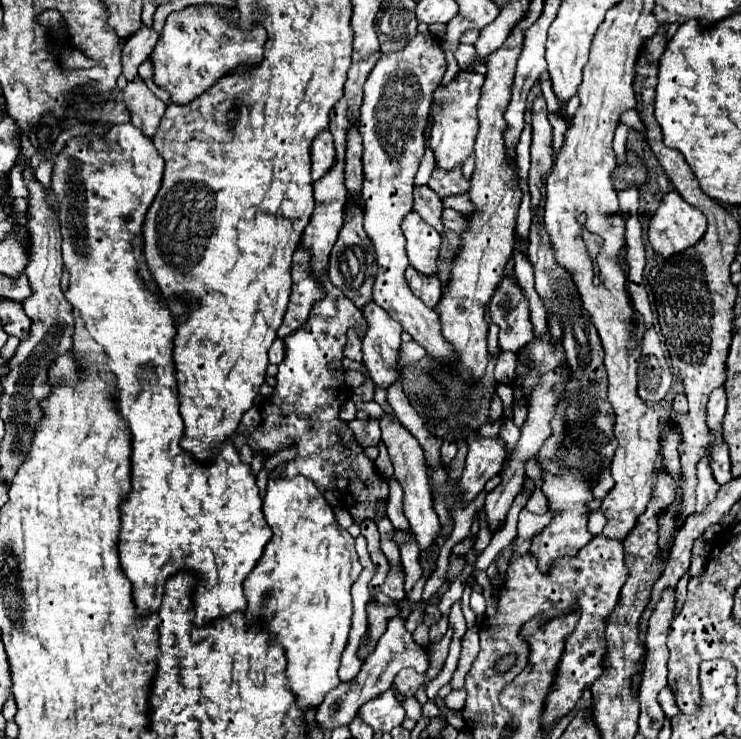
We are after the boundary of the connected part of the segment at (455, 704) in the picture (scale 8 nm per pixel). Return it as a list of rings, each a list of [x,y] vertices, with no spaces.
[[[464,688],[452,690],[450,694],[446,696],[446,706],[448,706],[450,710],[460,710],[465,704],[466,696]]]

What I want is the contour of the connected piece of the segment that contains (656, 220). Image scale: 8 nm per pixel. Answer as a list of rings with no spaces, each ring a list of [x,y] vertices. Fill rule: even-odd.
[[[676,190],[668,192],[662,198],[658,210],[654,212],[654,216],[650,218],[650,224],[648,224],[648,240],[650,240],[652,248],[658,254],[662,254],[664,258],[694,246],[704,236],[704,232],[706,232],[706,216],[698,208],[690,206]]]

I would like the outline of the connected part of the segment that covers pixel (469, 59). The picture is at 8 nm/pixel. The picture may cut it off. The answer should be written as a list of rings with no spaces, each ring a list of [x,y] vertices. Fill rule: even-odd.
[[[460,44],[458,50],[456,50],[456,60],[460,64],[462,70],[472,70],[482,75],[486,75],[487,68],[484,62],[478,62],[478,52],[476,52],[476,46],[466,46],[466,44]]]

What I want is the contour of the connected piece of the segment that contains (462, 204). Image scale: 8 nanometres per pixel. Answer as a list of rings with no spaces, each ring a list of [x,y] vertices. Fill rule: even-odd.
[[[456,194],[456,196],[442,198],[442,204],[444,204],[444,206],[452,206],[452,208],[454,208],[456,212],[460,212],[460,214],[470,214],[470,212],[474,212],[474,206],[470,204],[468,194]]]

